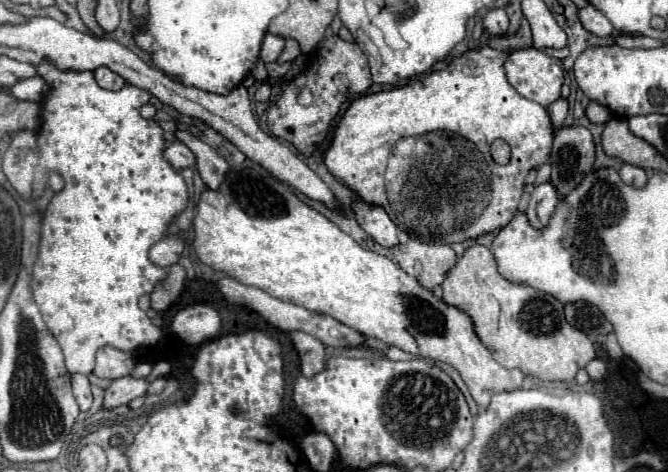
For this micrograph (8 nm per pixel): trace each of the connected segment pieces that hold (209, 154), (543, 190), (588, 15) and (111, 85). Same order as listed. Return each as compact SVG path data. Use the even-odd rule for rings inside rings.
M177 132L177 138L187 144L193 154L197 156L197 170L205 182L205 186L209 190L219 190L219 186L223 184L227 172L229 172L229 164L225 158L221 158L209 144L201 142L199 138L191 136L189 132Z
M551 180L535 186L529 200L529 208L527 208L529 222L535 228L543 228L549 222L549 216L555 210L557 202L559 202L559 194L555 192L555 186L551 184Z
M587 6L587 8L579 10L579 18L581 18L583 26L589 32L597 34L597 36L613 36L615 34L613 24L597 8L593 8L593 6Z
M103 66L97 68L97 70L93 72L93 76L95 76L97 84L99 84L101 88L105 88L105 90L121 90L123 84L125 84L125 80L123 80L119 74L115 74L115 72L111 72L111 70L103 68Z

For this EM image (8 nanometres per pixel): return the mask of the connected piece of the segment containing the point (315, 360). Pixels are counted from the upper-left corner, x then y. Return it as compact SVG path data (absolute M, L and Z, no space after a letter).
M291 332L291 338L301 358L301 374L305 378L311 378L323 372L325 356L327 356L325 346L319 340L315 340L315 336L309 336L305 332Z

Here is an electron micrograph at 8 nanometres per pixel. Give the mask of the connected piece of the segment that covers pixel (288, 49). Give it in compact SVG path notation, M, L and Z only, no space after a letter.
M289 38L289 40L285 42L285 48L283 48L281 56L277 58L277 62L279 62L279 64L283 64L283 62L291 62L291 60L295 60L299 54L301 54L299 44L297 44L295 40L291 40L291 38Z

